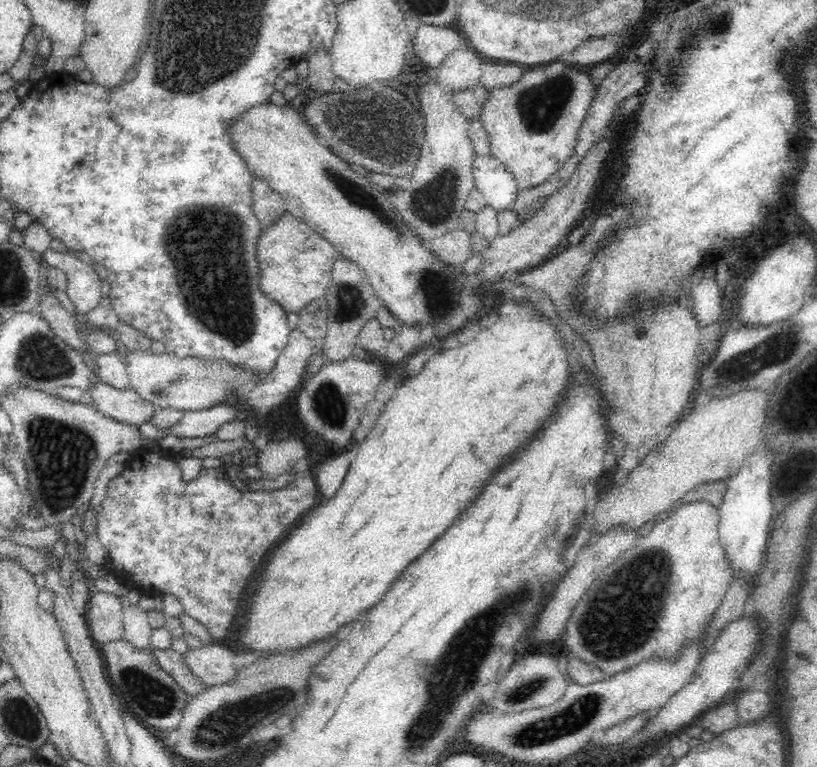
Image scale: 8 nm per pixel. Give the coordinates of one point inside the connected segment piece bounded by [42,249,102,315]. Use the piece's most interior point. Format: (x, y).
(84, 286)

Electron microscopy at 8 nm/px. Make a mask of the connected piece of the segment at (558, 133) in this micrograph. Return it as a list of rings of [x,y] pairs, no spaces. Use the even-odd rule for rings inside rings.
[[[559,60],[547,65],[542,65],[538,68],[526,70],[522,78],[518,82],[515,82],[514,86],[510,86],[510,88],[488,91],[489,97],[486,104],[482,107],[480,120],[483,122],[490,141],[491,154],[502,162],[509,172],[512,173],[512,176],[516,179],[518,189],[531,189],[546,182],[546,179],[552,176],[554,172],[566,162],[566,158],[572,154],[572,150],[574,150],[574,146],[576,146],[576,136],[578,136],[588,107],[595,97],[594,91],[595,87],[590,79],[588,71],[580,71],[576,69],[576,67],[572,67],[572,65],[564,66],[564,63],[559,62]]]

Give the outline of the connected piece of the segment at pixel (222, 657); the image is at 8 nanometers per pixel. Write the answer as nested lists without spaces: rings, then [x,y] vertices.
[[[210,644],[188,649],[182,654],[182,661],[204,688],[208,688],[234,680],[237,670],[232,665],[234,657],[234,652],[227,647]]]

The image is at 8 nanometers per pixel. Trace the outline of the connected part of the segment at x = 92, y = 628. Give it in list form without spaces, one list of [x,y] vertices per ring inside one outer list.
[[[91,592],[86,604],[85,620],[94,646],[100,648],[124,638],[123,604],[118,596]]]

